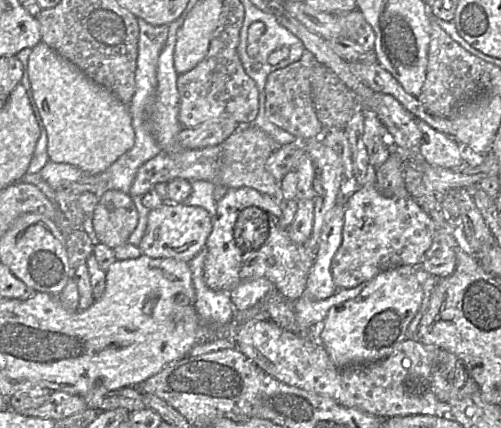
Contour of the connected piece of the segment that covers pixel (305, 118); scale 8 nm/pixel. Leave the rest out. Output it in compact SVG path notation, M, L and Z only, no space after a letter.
M305 50L301 59L288 65L285 68L271 72L266 80L265 85L265 117L272 124L292 134L300 141L309 141L320 138L325 129L319 122L312 101L311 77L315 68L322 66L314 55Z

